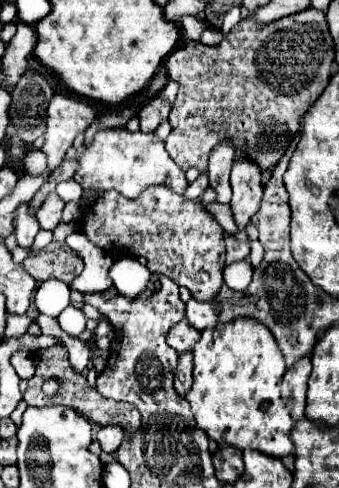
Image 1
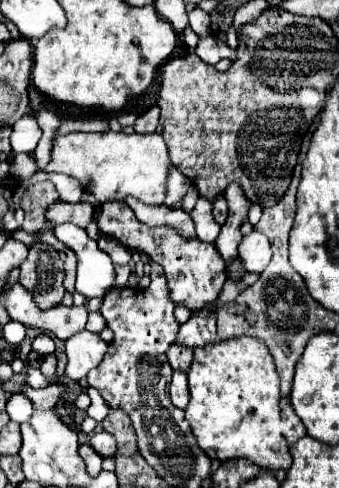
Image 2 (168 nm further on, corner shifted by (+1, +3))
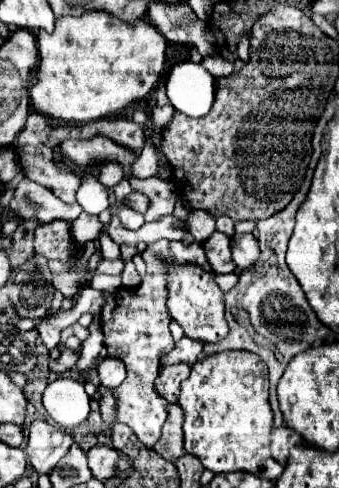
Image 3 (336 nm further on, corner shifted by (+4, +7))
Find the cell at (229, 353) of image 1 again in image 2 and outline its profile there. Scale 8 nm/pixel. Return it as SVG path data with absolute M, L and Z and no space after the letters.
M240 336L238 340L210 344L204 350L196 348L188 388L190 402L184 412L198 446L208 458L220 462L246 458L272 472L290 468L292 456L280 432L280 380L262 340Z

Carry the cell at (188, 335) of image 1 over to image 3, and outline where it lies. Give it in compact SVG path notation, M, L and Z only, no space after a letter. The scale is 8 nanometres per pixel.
M169 364L167 368L161 368L159 378L155 380L155 388L167 402L177 402L179 384L187 376L189 376L189 364Z

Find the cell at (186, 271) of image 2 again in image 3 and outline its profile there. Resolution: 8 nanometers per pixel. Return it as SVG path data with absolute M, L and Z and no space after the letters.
M163 260L167 276L167 310L173 320L177 320L183 332L195 340L217 342L227 336L227 322L223 316L223 292L215 282L215 272L205 270L199 264L189 262L167 262Z

